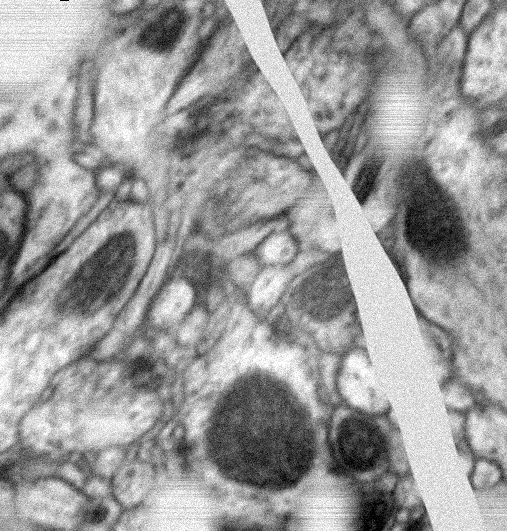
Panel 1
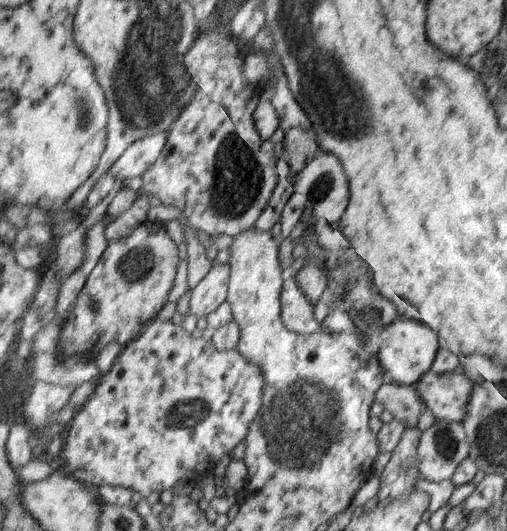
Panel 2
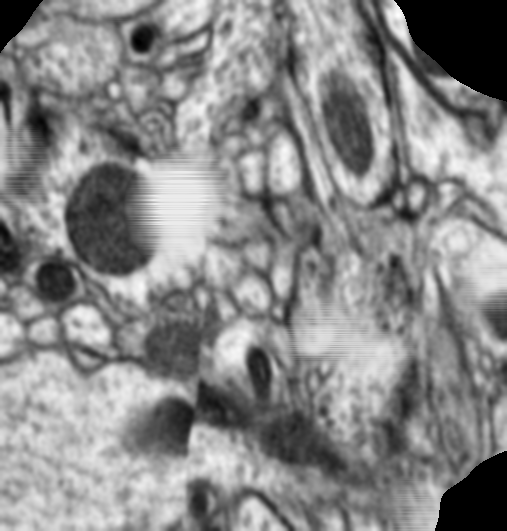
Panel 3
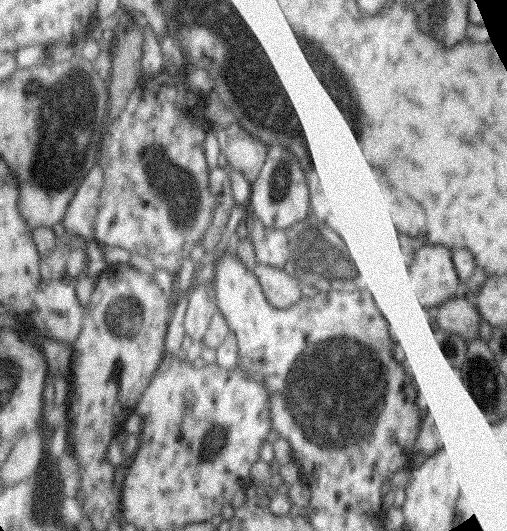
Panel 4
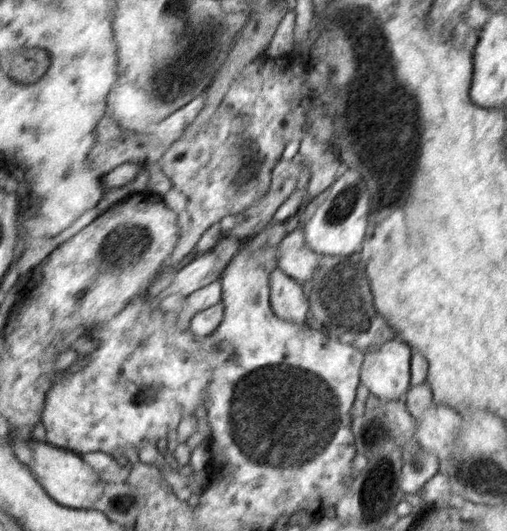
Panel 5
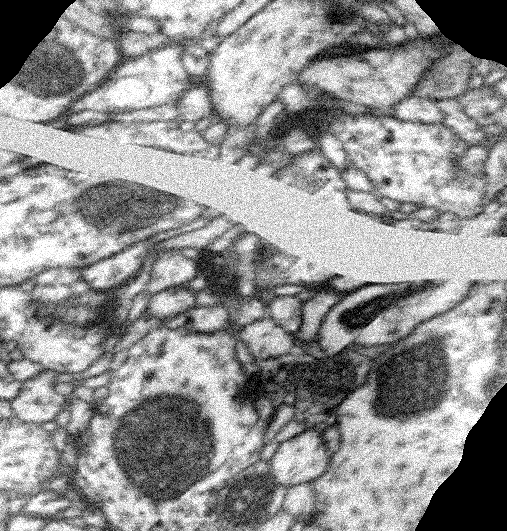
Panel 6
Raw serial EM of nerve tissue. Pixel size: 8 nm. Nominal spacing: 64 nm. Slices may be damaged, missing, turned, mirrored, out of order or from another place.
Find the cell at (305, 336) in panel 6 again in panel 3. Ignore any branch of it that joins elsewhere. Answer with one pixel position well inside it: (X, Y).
(279, 338)

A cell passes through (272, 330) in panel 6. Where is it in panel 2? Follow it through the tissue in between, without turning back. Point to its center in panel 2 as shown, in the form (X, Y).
(297, 313)

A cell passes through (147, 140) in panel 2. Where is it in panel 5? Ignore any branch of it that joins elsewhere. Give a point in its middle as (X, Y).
(171, 131)

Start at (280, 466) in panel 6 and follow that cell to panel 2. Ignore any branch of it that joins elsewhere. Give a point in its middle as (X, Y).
(407, 351)

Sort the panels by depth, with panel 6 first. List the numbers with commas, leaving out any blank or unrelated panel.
6, 1, 3, 5, 4, 2

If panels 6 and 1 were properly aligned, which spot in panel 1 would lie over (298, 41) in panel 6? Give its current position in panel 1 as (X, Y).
(152, 82)

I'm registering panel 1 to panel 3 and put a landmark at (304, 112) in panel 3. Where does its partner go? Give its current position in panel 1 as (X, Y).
(124, 314)

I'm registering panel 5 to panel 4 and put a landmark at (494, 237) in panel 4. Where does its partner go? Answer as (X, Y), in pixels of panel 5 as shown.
(454, 364)

